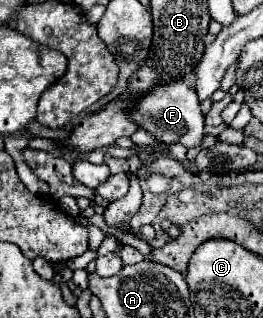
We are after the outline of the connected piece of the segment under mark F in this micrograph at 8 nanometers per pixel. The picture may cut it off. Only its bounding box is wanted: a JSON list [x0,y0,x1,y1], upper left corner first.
[131,82,205,148]

